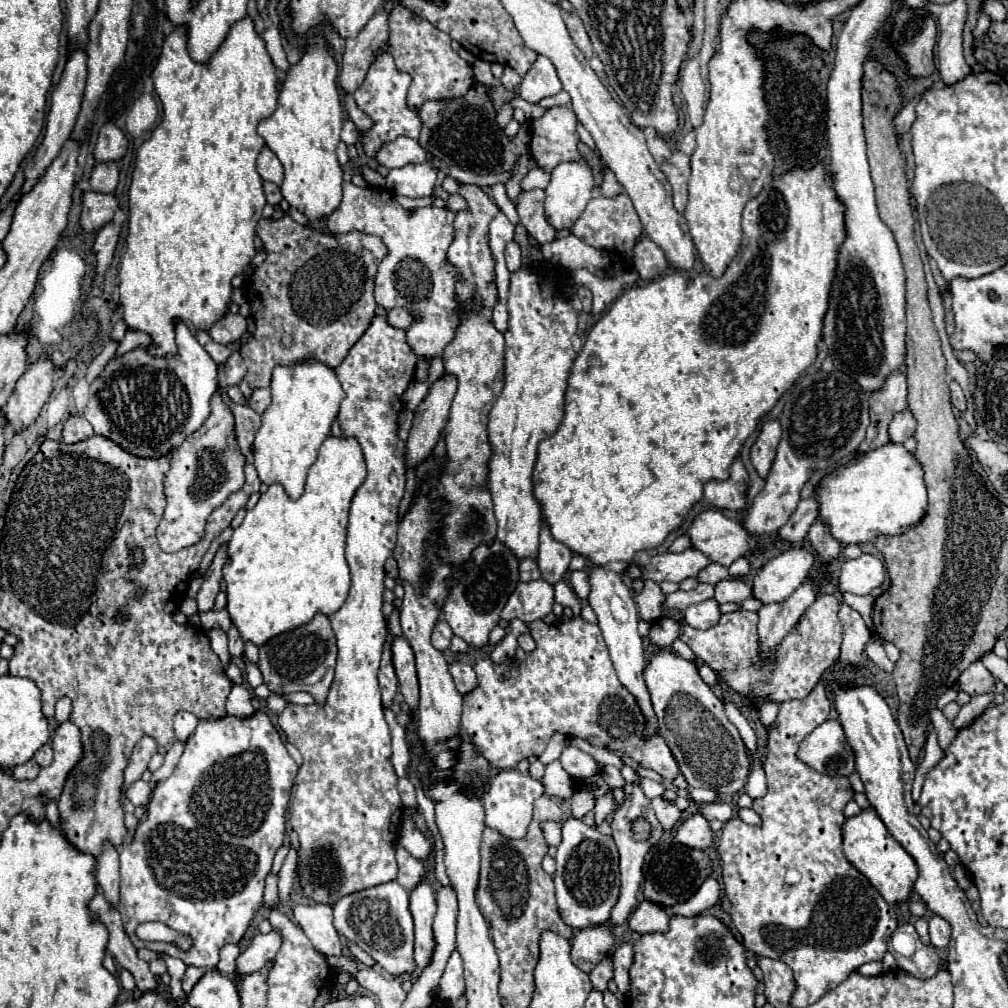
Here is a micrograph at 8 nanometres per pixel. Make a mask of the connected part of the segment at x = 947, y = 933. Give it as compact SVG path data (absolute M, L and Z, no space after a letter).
M937 916L929 918L929 936L931 936L931 944L935 948L947 948L949 938L951 938L951 926Z

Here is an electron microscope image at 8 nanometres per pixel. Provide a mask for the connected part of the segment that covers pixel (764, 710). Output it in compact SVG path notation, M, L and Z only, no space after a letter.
M765 702L761 708L759 708L759 722L763 726L771 726L777 718L777 712L779 712L779 704L777 702Z

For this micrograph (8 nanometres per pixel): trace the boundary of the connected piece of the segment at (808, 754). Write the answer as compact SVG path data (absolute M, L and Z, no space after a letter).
M837 720L819 724L799 746L797 758L813 770L829 776L849 776L855 770L853 752Z

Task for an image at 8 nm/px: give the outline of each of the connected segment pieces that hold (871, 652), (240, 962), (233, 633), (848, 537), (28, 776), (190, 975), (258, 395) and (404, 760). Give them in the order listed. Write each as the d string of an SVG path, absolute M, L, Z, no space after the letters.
M869 640L869 644L865 646L865 654L881 668L881 670L885 670L885 672L891 672L893 670L893 662L887 658L887 654L885 654L885 650L883 650L883 644L879 642L879 640Z
M271 930L269 934L257 934L249 942L249 946L235 960L235 974L239 978L257 972L269 958L277 954L277 946L281 946L281 936Z
M231 624L227 636L229 636L229 652L231 652L231 656L233 656L233 658L241 656L241 654L243 654L243 638L241 638L237 626Z
M889 442L877 450L871 450L853 462L839 466L831 474L825 474L813 488L813 496L819 504L819 518L827 522L831 536L841 544L865 544L881 534L901 534L915 526L927 510L927 492L923 482L923 470L915 456L911 456L903 444Z
M29 760L29 762L25 762L25 764L15 766L15 768L13 768L13 776L15 776L17 780L33 780L33 778L39 774L39 770L41 770L41 766L39 766L35 760Z
M187 966L187 970L185 970L185 974L183 974L183 990L185 990L185 994L189 994L189 990L197 984L197 980L201 978L201 974L203 974L205 970L203 968L195 968L195 966Z
M257 388L257 390L253 392L253 396L249 398L249 406L251 406L257 414L263 414L269 404L271 404L271 390L267 390L267 388Z
M389 708L385 710L385 720L389 724L391 742L393 742L391 762L395 766L395 772L398 776L407 776L407 768L411 764L411 750L409 750L409 744L407 744L407 738L405 738L405 730L397 724L397 720L395 720L395 716Z

